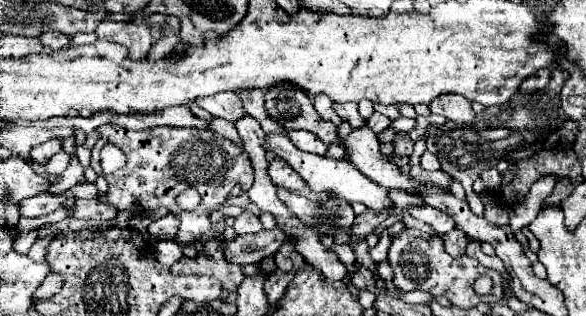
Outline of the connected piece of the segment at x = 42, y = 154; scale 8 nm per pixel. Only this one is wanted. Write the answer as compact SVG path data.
M47 140L31 150L31 160L37 164L47 164L51 156L61 152L61 140Z

